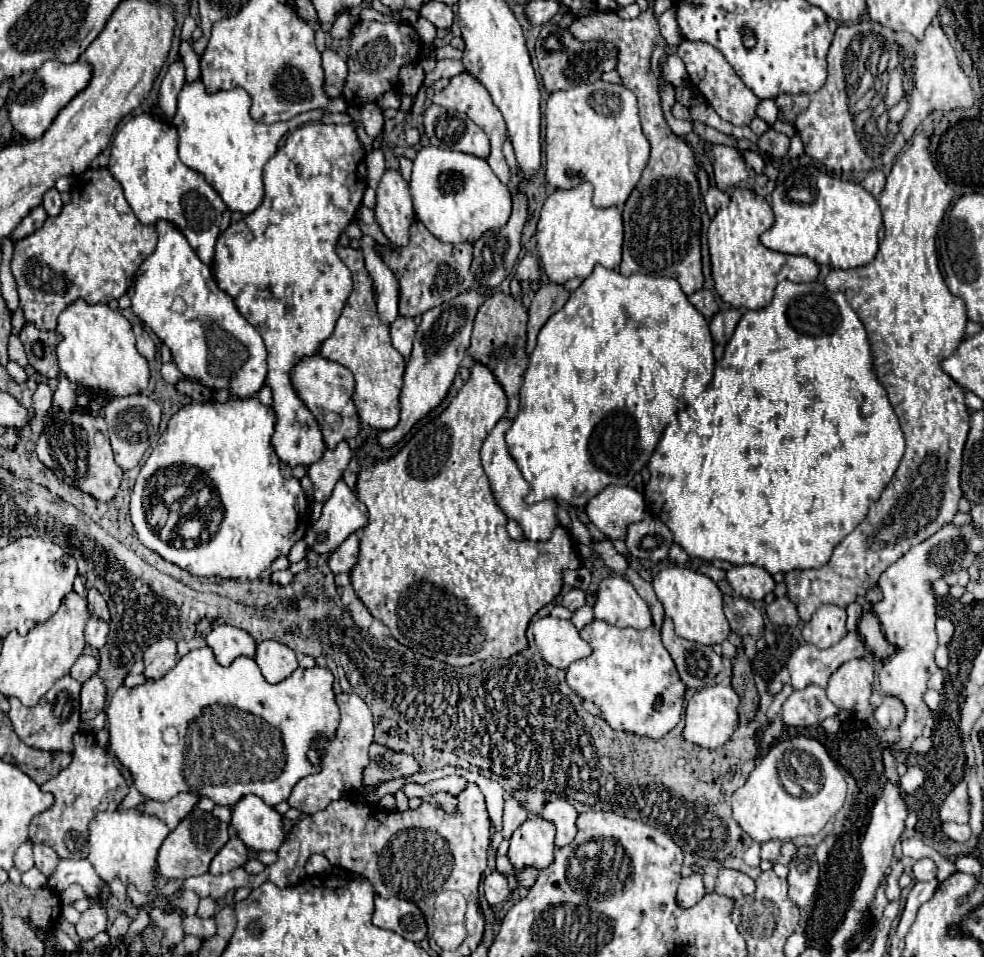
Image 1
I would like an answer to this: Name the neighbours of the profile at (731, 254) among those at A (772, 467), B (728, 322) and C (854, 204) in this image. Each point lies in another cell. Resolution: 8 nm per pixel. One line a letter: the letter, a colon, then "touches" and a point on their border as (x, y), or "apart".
A: touches (774, 292)
B: touches (734, 308)
C: touches (783, 252)

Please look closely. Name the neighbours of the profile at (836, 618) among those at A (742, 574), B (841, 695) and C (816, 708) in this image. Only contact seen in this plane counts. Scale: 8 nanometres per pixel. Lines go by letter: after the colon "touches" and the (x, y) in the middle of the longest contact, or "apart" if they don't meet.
A: apart
B: apart
C: apart

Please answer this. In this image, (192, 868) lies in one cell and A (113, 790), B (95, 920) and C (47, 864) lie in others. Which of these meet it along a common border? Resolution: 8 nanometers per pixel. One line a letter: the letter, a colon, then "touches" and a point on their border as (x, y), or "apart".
A: apart
B: apart
C: apart

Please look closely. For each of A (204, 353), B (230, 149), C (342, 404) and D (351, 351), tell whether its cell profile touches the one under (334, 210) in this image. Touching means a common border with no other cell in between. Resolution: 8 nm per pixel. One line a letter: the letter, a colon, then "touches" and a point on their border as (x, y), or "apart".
A: touches (232, 301)
B: touches (263, 183)
C: touches (302, 400)
D: touches (346, 301)

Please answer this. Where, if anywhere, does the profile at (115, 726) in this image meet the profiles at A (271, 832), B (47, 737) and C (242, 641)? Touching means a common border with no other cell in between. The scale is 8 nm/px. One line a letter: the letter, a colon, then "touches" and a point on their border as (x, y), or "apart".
A: touches (255, 795)
B: apart
C: touches (231, 662)

